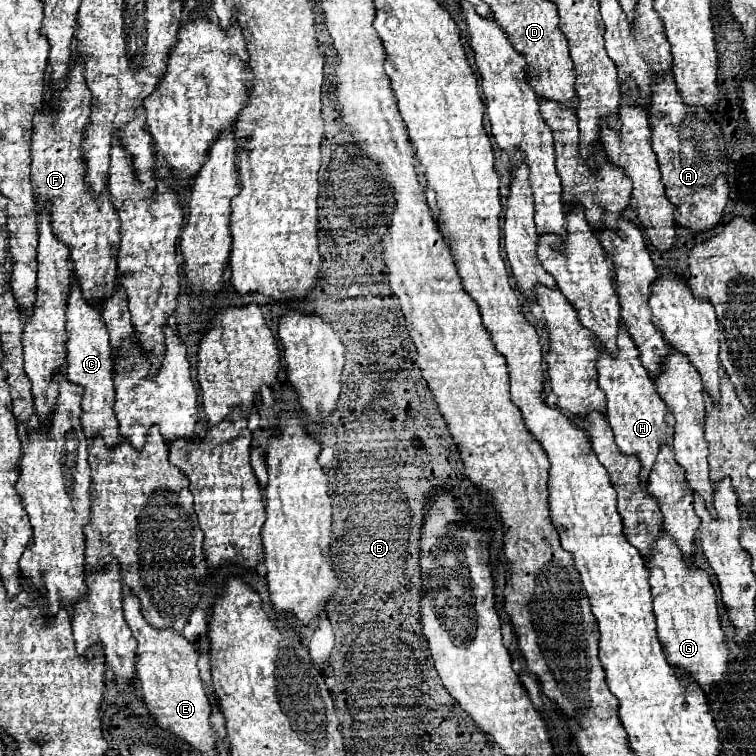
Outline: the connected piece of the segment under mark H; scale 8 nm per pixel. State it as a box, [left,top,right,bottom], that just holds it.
[596,325,674,487]

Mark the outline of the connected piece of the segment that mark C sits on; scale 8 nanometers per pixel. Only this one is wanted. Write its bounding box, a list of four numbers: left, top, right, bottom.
[66,277,122,449]

